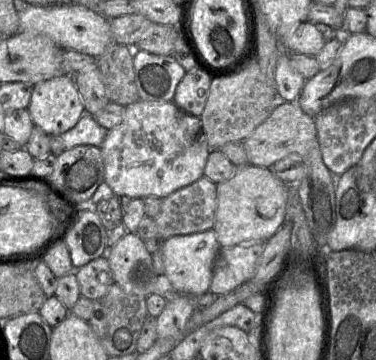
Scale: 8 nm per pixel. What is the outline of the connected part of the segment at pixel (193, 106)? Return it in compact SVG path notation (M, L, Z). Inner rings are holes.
M196 65L178 84L172 102L182 111L200 117L213 79L211 73Z

